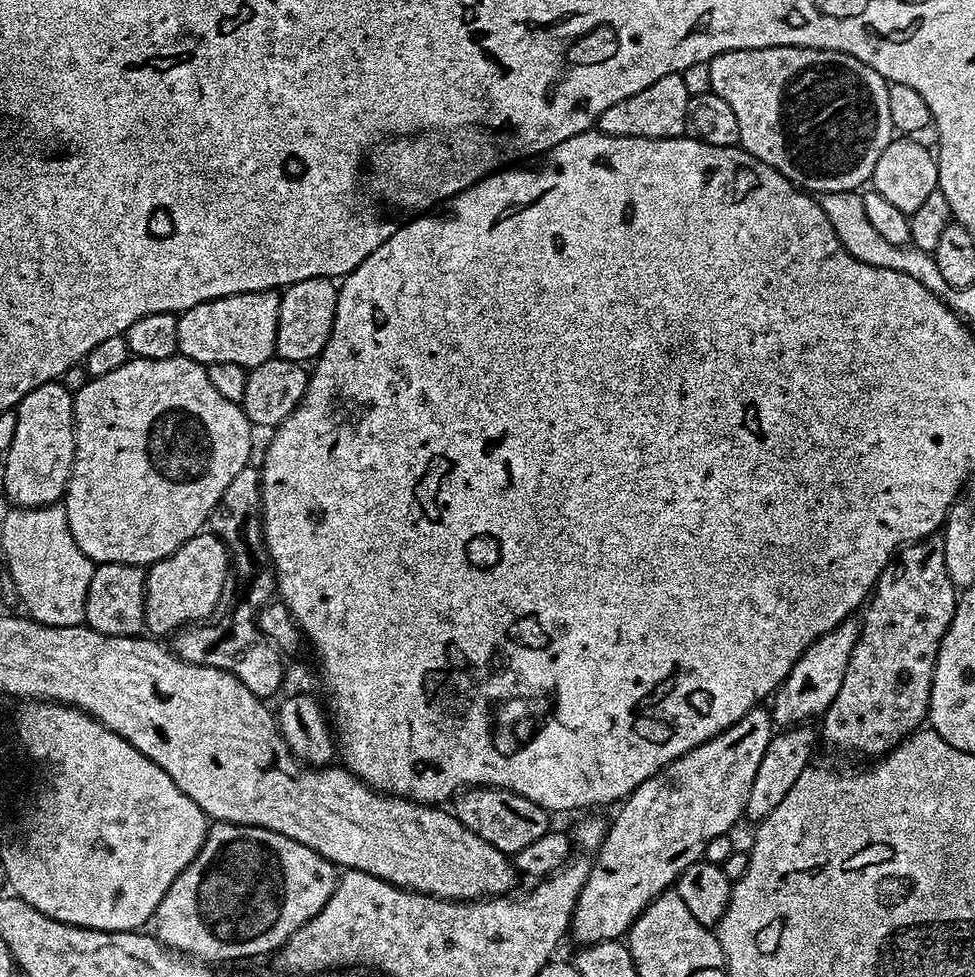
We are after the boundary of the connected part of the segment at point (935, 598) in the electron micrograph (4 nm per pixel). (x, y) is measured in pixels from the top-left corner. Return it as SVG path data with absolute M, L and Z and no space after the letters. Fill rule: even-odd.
M939 535L914 540L899 549L895 559L884 567L863 609L865 612L860 620L860 637L854 646L854 654L850 654L846 678L842 678L838 698L834 698L822 717L823 743L825 740L844 752L861 752L864 756L880 758L928 720L932 675L936 669L940 643L956 613L957 599L958 589L950 582L950 574L946 574L944 542Z

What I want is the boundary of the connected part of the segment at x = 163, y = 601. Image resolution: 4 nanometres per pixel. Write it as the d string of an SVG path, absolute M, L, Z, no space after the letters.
M211 530L197 532L194 538L190 538L182 546L178 546L178 550L174 550L174 554L147 565L144 578L144 585L146 586L145 629L153 637L164 638L160 636L165 636L165 638L168 638L189 624L207 621L211 617L208 615L220 604L220 595L224 592L224 583L228 580L228 572L230 576L228 548Z

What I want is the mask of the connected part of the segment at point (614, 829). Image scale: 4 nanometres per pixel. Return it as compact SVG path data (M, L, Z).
M764 706L751 708L742 719L734 722L734 726L682 754L628 795L615 809L616 817L608 824L608 833L594 853L596 861L591 861L588 877L576 899L570 936L577 940L577 945L620 940L652 901L669 891L691 864L702 859L706 845L713 838L727 836L733 831L731 828L744 816L746 798L750 798L750 786L754 786L754 774L758 774L762 754L766 754L766 746L770 746L773 735L771 711Z

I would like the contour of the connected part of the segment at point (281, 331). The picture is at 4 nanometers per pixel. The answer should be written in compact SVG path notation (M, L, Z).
M326 276L306 278L302 282L289 284L287 288L283 289L278 310L276 355L281 356L284 360L315 361L332 333L337 302L337 281Z

